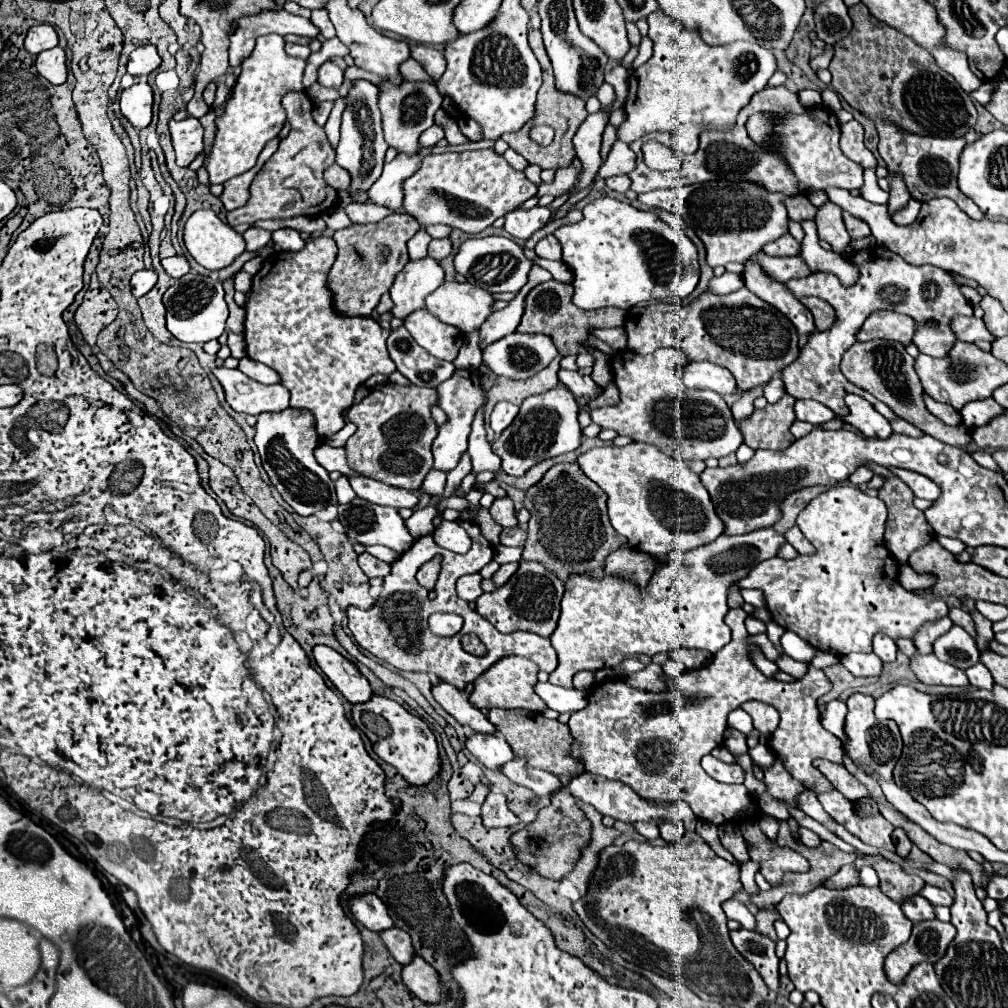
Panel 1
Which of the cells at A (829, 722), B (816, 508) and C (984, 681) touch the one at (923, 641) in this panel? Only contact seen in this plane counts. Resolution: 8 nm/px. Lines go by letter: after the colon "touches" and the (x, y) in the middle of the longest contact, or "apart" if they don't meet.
A: apart
B: touches (926, 622)
C: apart

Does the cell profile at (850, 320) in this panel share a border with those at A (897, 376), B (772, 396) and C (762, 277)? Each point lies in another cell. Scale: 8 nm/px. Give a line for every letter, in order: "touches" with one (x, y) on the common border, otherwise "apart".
A: touches (862, 388)
B: touches (782, 383)
C: touches (791, 291)

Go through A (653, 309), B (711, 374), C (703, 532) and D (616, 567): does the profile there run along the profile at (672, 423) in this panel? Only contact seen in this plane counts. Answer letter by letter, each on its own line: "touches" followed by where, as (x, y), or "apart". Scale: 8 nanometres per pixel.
A: touches (657, 349)
B: touches (695, 387)
C: touches (658, 449)
D: apart

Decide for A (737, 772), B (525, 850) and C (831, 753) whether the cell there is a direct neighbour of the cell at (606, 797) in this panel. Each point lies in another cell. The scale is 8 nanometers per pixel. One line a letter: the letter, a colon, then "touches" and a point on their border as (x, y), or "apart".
A: apart
B: touches (571, 793)
C: touches (641, 796)

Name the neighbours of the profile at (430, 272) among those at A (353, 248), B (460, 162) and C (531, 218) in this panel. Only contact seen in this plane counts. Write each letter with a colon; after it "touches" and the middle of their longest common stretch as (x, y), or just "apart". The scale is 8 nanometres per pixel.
A: touches (398, 274)
B: touches (418, 259)
C: apart

